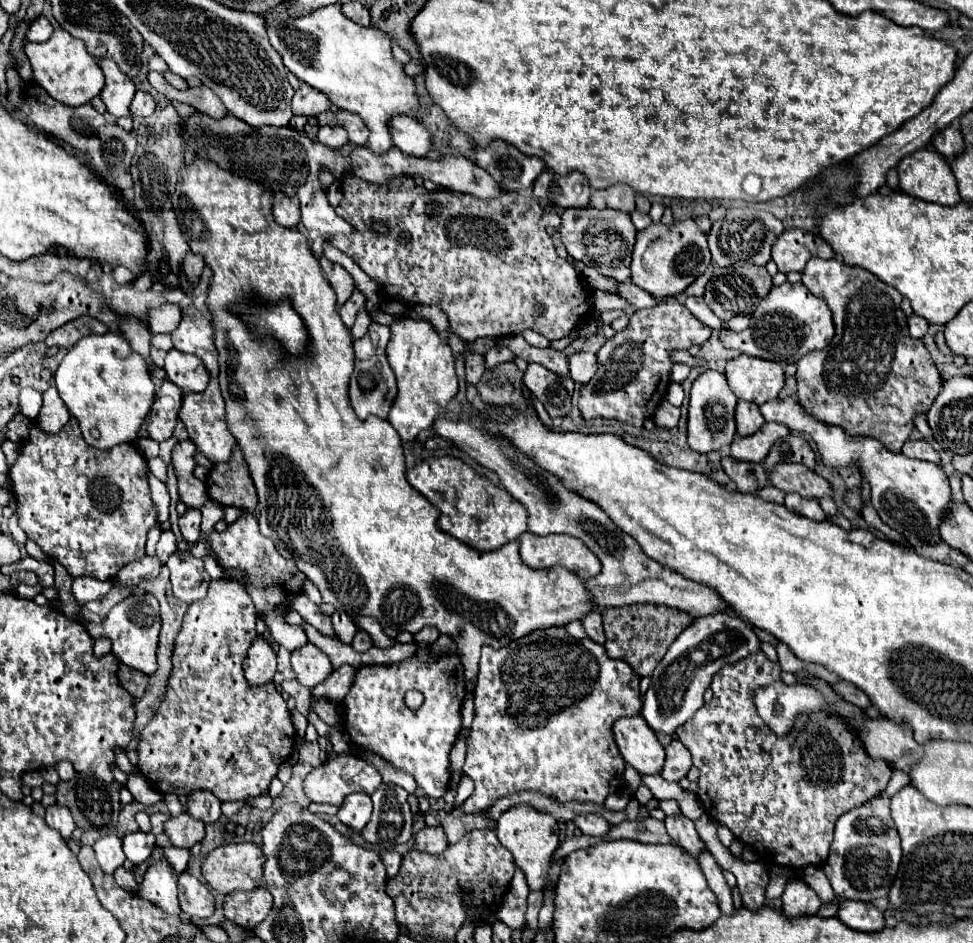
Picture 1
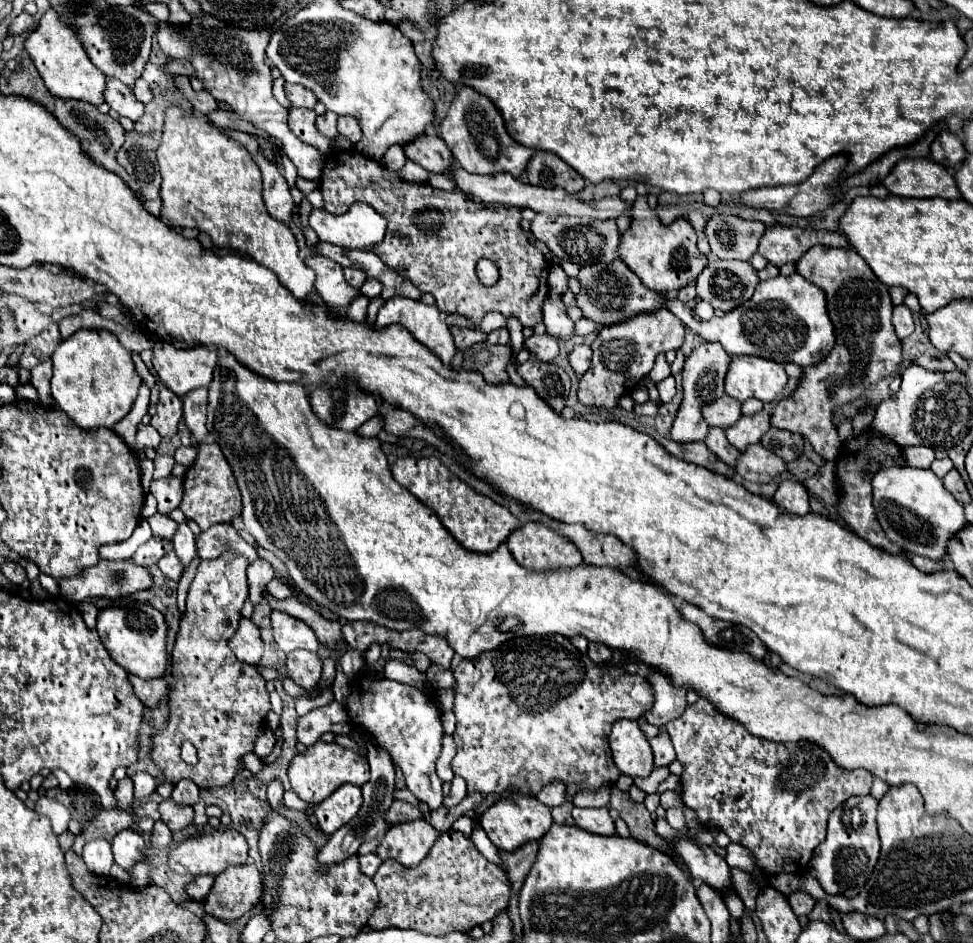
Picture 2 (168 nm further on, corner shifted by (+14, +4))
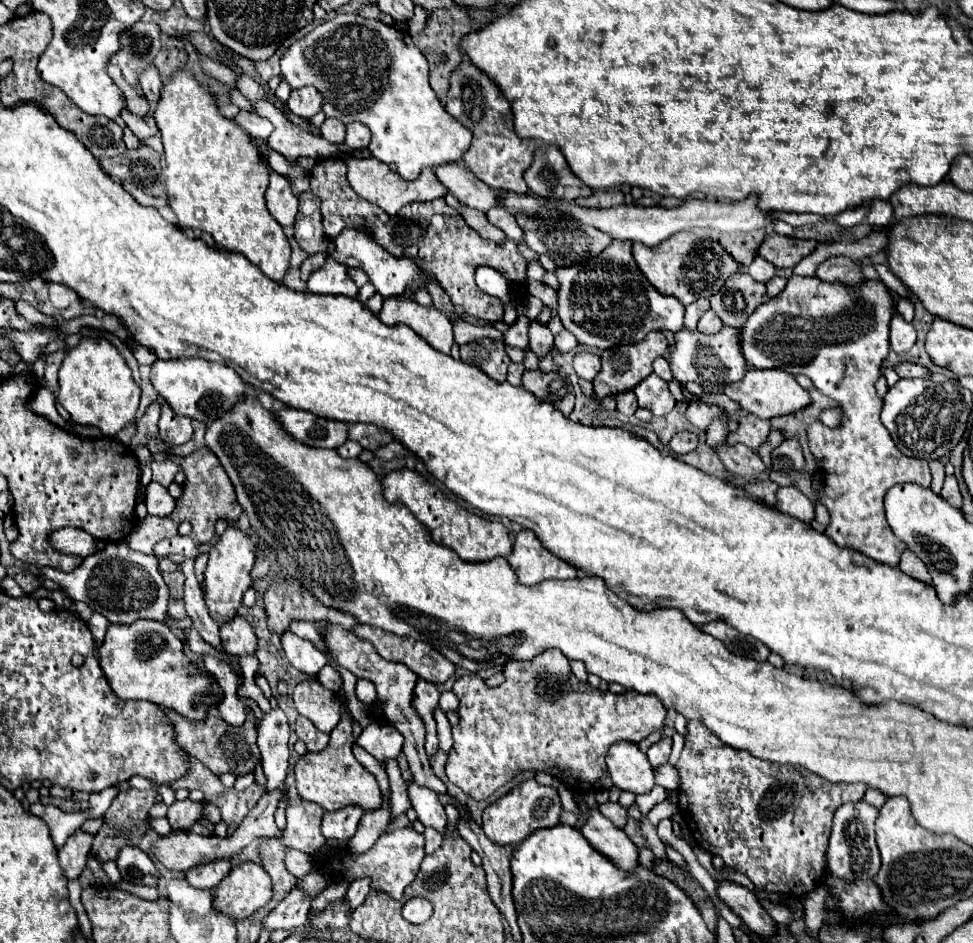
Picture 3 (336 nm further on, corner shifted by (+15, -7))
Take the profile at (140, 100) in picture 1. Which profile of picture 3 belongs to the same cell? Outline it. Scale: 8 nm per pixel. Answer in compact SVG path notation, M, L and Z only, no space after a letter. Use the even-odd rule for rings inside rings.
M148 66L142 74L140 74L140 86L144 90L144 96L148 100L148 104L156 104L160 100L160 90L162 90L162 80L156 72L154 66Z

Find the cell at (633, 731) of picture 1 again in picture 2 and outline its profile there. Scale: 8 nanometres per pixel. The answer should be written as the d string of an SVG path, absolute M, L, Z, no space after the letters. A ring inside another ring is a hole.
M619 719L609 735L613 761L623 775L649 777L653 771L653 751L637 721Z

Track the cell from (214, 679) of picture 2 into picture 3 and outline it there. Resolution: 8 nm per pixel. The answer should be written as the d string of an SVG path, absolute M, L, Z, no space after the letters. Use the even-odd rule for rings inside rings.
M228 526L224 530L224 534L214 542L214 546L210 550L208 566L204 570L204 582L202 584L204 584L204 602L210 610L210 616L214 618L214 622L218 626L228 624L238 614L242 596L252 584L250 570L254 566L254 560L256 560L254 558L254 546L242 530Z

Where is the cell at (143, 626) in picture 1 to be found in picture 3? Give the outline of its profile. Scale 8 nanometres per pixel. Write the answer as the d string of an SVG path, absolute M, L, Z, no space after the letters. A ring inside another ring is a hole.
M136 620L132 624L110 624L100 646L100 668L122 700L150 700L180 712L190 720L204 720L214 702L208 690L210 674L202 674L182 652L182 640L156 620Z

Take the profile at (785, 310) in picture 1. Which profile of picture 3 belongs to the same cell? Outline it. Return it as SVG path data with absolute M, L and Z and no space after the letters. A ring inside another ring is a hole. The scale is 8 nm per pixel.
M792 276L786 288L778 296L760 304L760 308L756 308L756 312L740 328L740 352L746 358L746 362L754 368L778 368L778 370L790 372L792 376L798 376L798 374L808 376L822 394L842 404L844 422L840 428L828 428L818 420L808 428L810 450L816 456L816 460L822 462L818 472L824 478L824 490L816 494L816 500L824 502L824 506L830 512L830 524L826 528L826 534L838 546L854 548L874 558L876 562L898 566L900 554L906 548L904 548L904 542L896 540L896 536L892 536L892 530L888 528L882 498L886 490L898 482L916 482L928 488L932 478L930 478L928 462L900 454L892 436L880 422L882 400L876 396L874 382L880 376L882 360L890 352L888 326L890 326L892 314L894 314L894 300L882 282L866 280L864 288L858 288L856 292L848 292L848 288L840 288L840 284L828 284L828 282L816 280L816 276L812 278Z

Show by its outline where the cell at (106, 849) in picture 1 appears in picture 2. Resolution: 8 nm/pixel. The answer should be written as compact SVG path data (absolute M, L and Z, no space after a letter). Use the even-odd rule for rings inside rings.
M95 839L87 841L83 849L83 861L93 873L107 875L111 865L113 865L113 853L111 853L111 843L105 839Z

